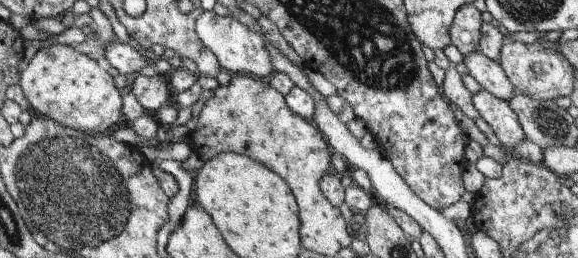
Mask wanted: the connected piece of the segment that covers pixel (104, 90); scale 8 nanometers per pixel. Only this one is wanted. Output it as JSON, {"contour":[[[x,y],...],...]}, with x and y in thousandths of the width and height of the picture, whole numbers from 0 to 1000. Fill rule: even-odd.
{"contour":[[[92,167],[78,186],[67,182],[61,221],[36,275],[35,329],[54,407],[55,438],[73,442],[137,512],[151,519],[185,516],[185,500],[209,461],[209,360],[202,353],[196,298],[171,260],[171,236],[133,198],[128,174]]]}

